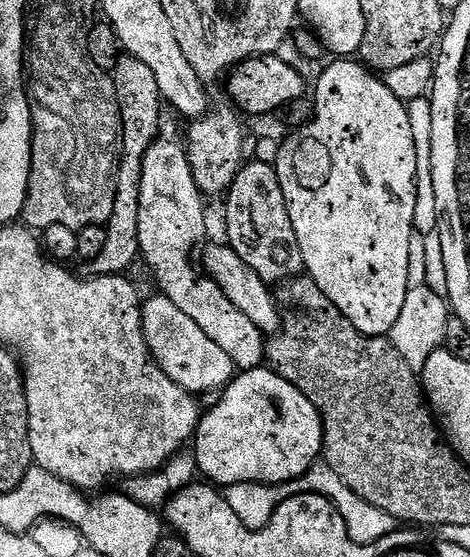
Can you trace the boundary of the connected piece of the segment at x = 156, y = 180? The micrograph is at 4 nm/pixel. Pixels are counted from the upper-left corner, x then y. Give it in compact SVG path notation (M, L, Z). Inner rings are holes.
M156 140L143 156L143 165L137 178L137 239L139 257L151 268L155 281L159 284L158 292L169 298L173 307L181 311L196 326L208 341L227 358L236 370L258 369L265 361L265 341L247 321L239 321L240 310L236 309L219 291L219 285L208 276L199 277L191 266L191 252L195 249L195 240L199 237L199 224L203 221L203 205L193 171L189 167L186 148L175 141Z

